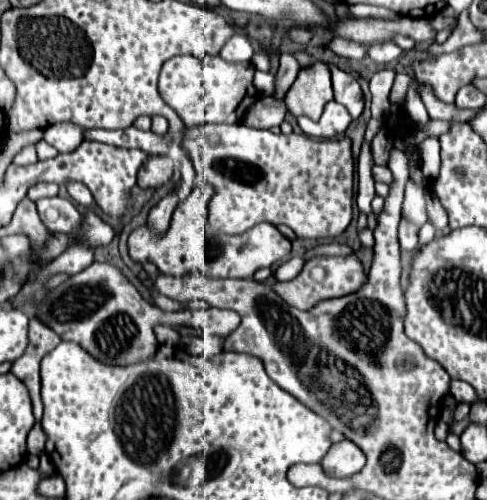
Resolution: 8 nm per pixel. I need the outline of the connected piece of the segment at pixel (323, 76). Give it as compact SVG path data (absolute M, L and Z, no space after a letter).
M315 63L299 71L295 83L285 95L289 113L295 117L307 115L309 119L319 119L325 103L333 101L331 73L325 63Z

